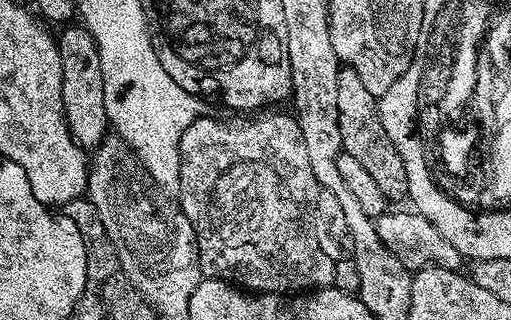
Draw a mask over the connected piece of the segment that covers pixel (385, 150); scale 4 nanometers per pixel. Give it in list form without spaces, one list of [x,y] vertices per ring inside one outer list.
[[[342,67],[339,71],[335,92],[339,95],[339,135],[343,152],[352,155],[370,173],[379,191],[383,191],[386,202],[401,201],[404,197],[406,200],[411,193],[411,183],[403,168],[403,158],[387,136],[383,119],[379,119],[379,99],[367,91],[357,72],[348,67]]]

